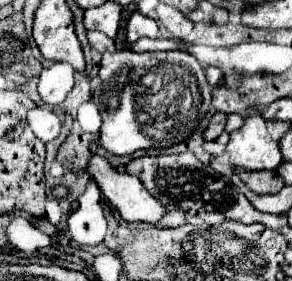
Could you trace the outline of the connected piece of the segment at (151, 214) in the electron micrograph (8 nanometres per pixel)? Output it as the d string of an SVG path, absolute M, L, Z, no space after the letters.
M91 155L87 173L99 185L101 193L115 205L123 221L155 223L163 217L165 207L147 193L143 183L133 175L121 173L111 167L107 159Z

